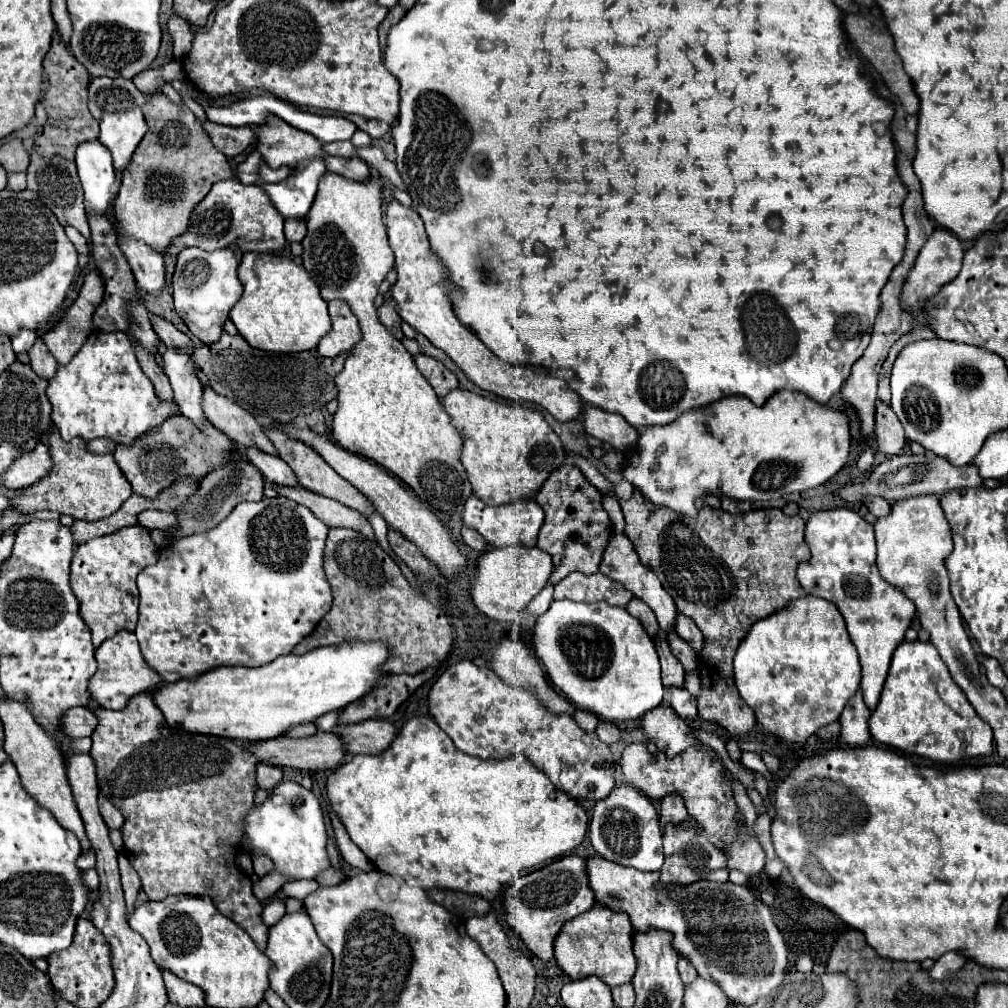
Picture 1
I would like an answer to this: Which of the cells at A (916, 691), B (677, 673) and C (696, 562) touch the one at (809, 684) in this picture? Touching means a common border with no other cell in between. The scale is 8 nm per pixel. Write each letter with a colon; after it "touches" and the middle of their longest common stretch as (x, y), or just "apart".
A: apart
B: apart
C: touches (738, 647)

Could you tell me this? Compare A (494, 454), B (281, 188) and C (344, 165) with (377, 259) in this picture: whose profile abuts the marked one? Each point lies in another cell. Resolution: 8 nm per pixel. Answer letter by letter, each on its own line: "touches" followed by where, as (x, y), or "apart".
A: touches (462, 445)
B: touches (315, 194)
C: touches (347, 178)

